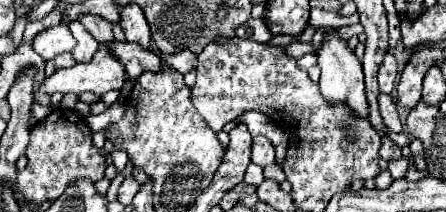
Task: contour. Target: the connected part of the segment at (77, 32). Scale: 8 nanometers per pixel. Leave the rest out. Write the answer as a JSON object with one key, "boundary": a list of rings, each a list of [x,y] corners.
{"boundary":[[[71,21],[69,29],[71,29],[73,37],[77,39],[77,47],[71,51],[73,59],[75,59],[75,61],[91,61],[93,53],[99,49],[99,43],[93,39],[91,33],[87,33],[87,31],[83,29],[83,25],[81,25],[79,21]]]}

